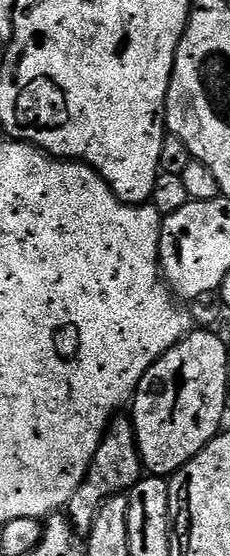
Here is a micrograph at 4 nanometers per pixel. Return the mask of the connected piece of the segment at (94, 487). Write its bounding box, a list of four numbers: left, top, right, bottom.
[67,415,143,535]

